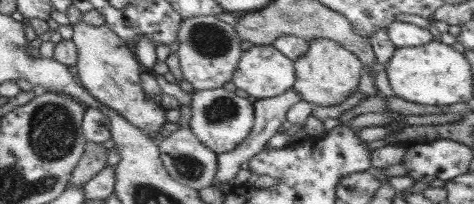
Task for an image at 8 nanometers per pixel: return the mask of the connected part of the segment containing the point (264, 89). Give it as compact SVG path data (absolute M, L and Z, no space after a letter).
M253 45L242 52L231 82L257 99L273 98L295 82L293 61L273 45Z

